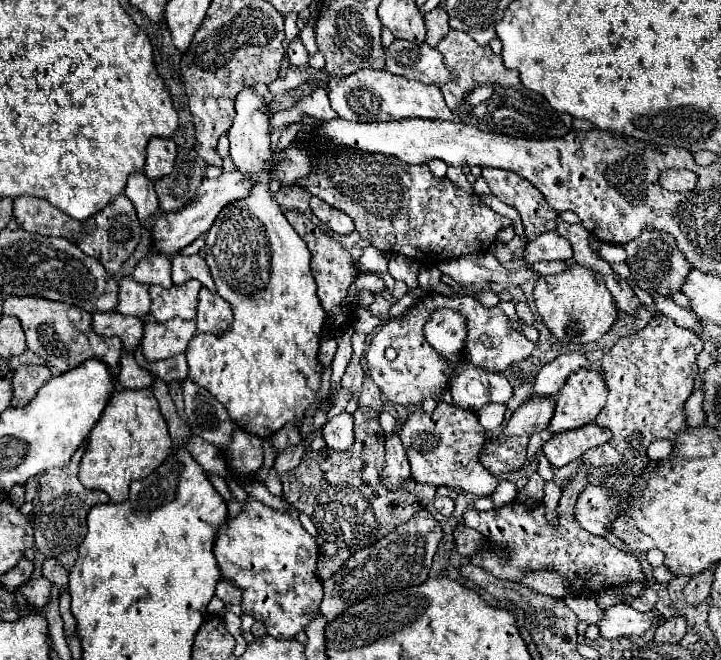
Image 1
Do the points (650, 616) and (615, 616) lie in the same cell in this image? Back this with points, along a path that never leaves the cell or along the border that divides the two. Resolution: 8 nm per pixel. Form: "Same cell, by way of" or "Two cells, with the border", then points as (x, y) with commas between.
Same cell, by way of (630, 626)

